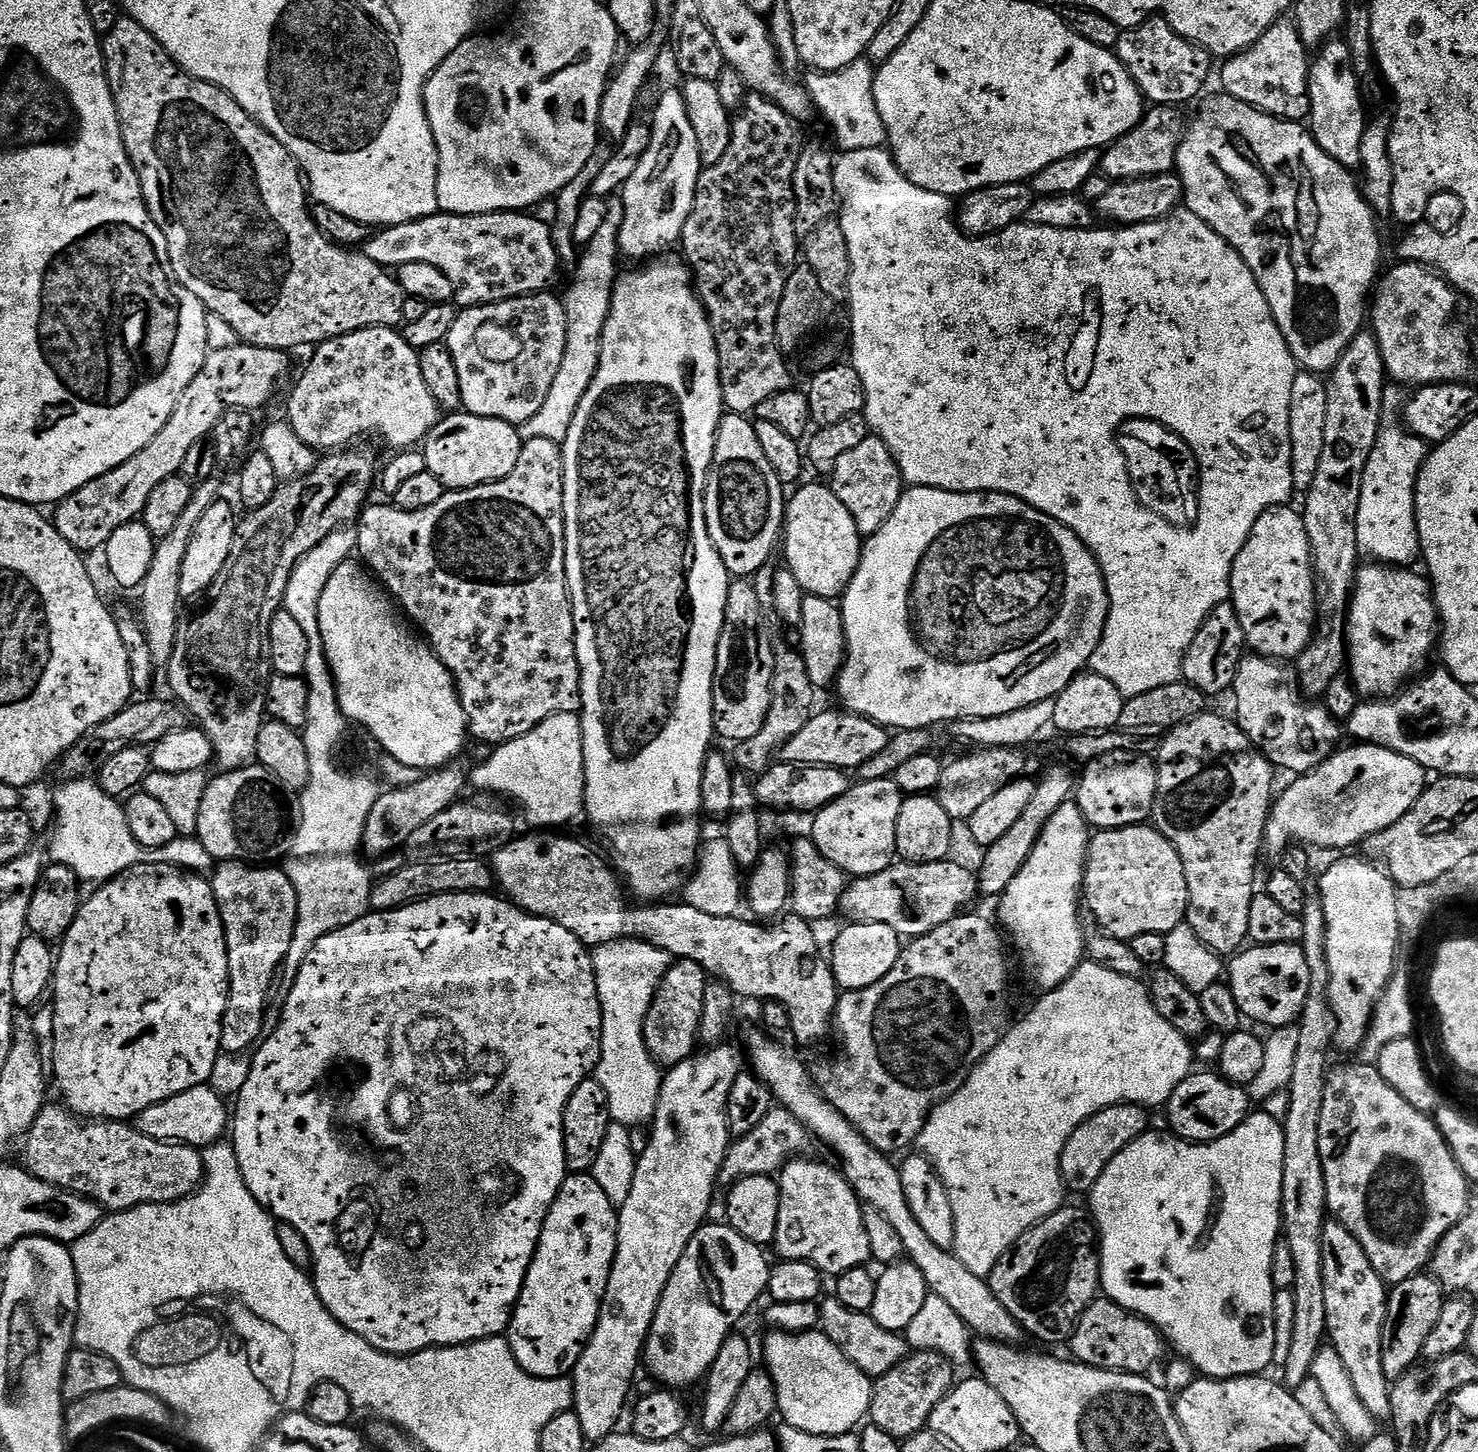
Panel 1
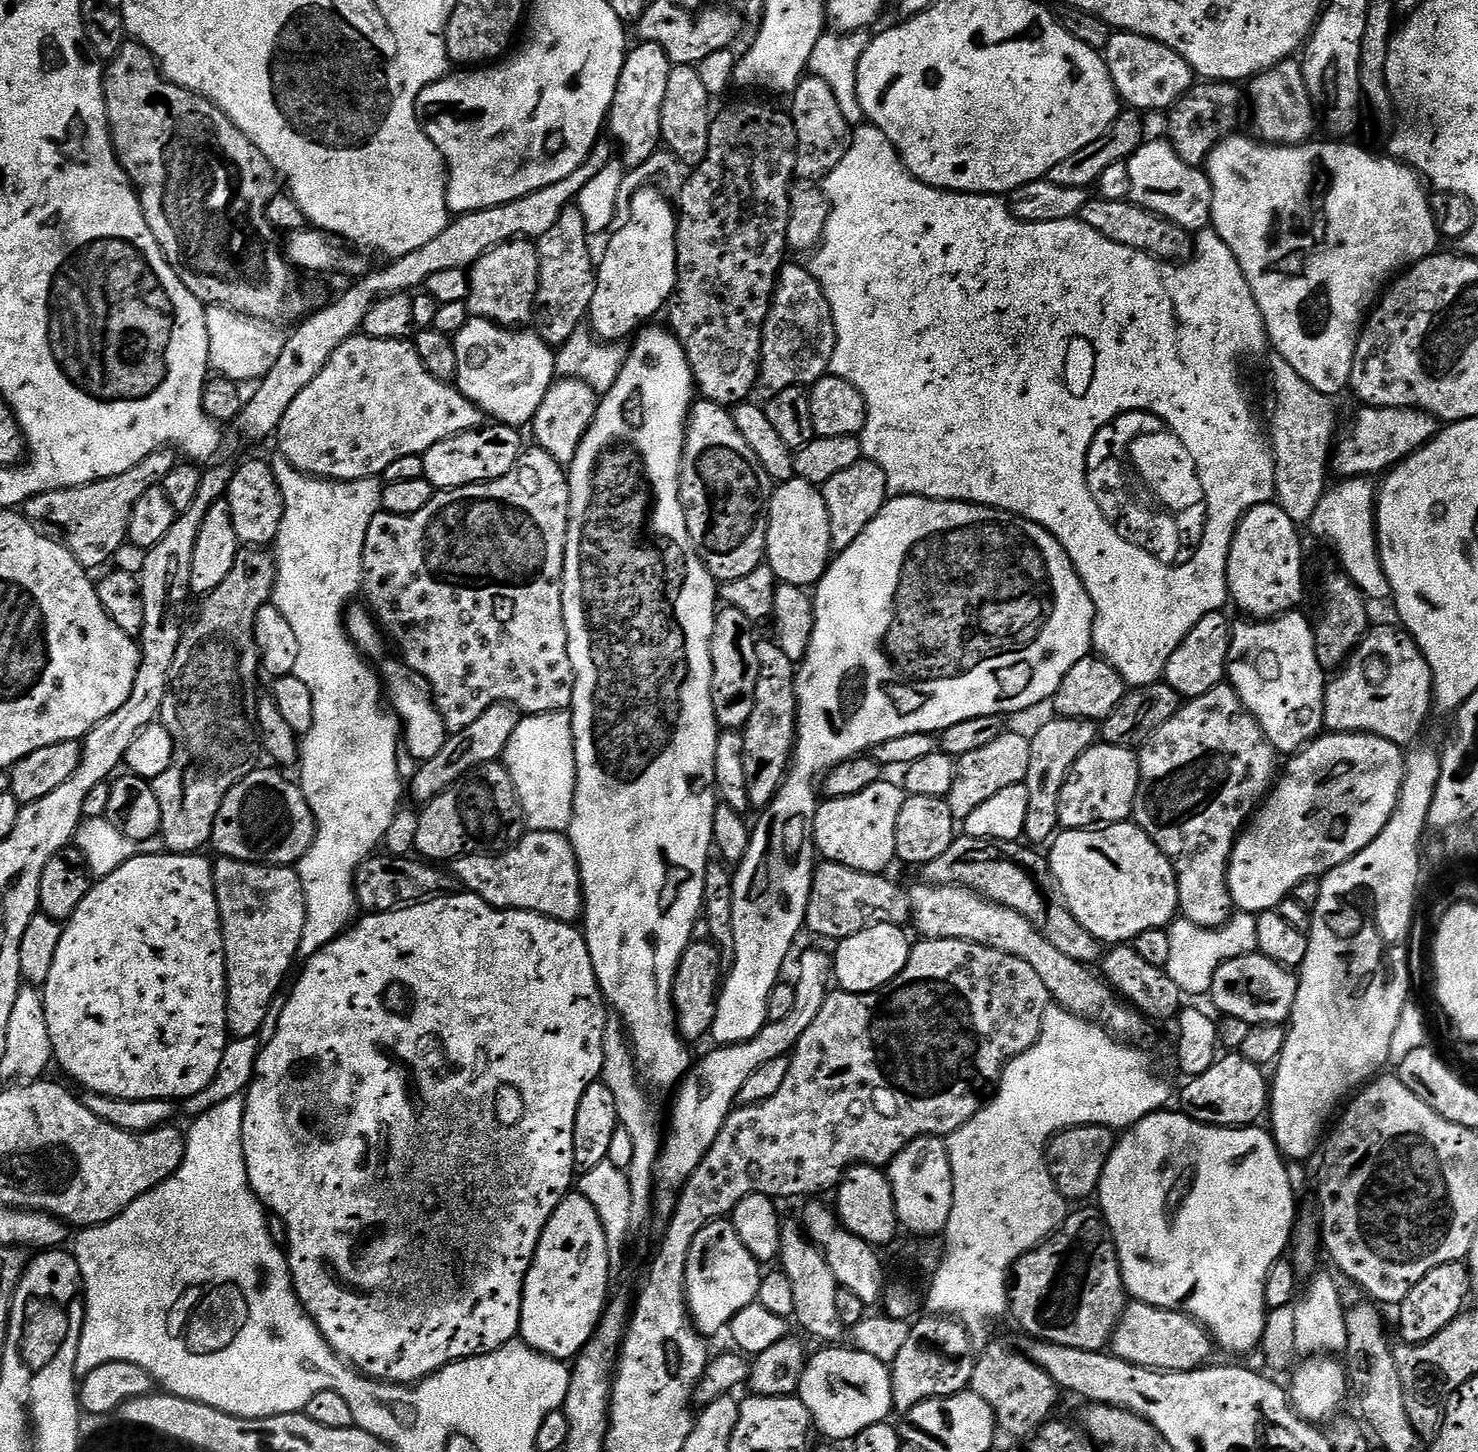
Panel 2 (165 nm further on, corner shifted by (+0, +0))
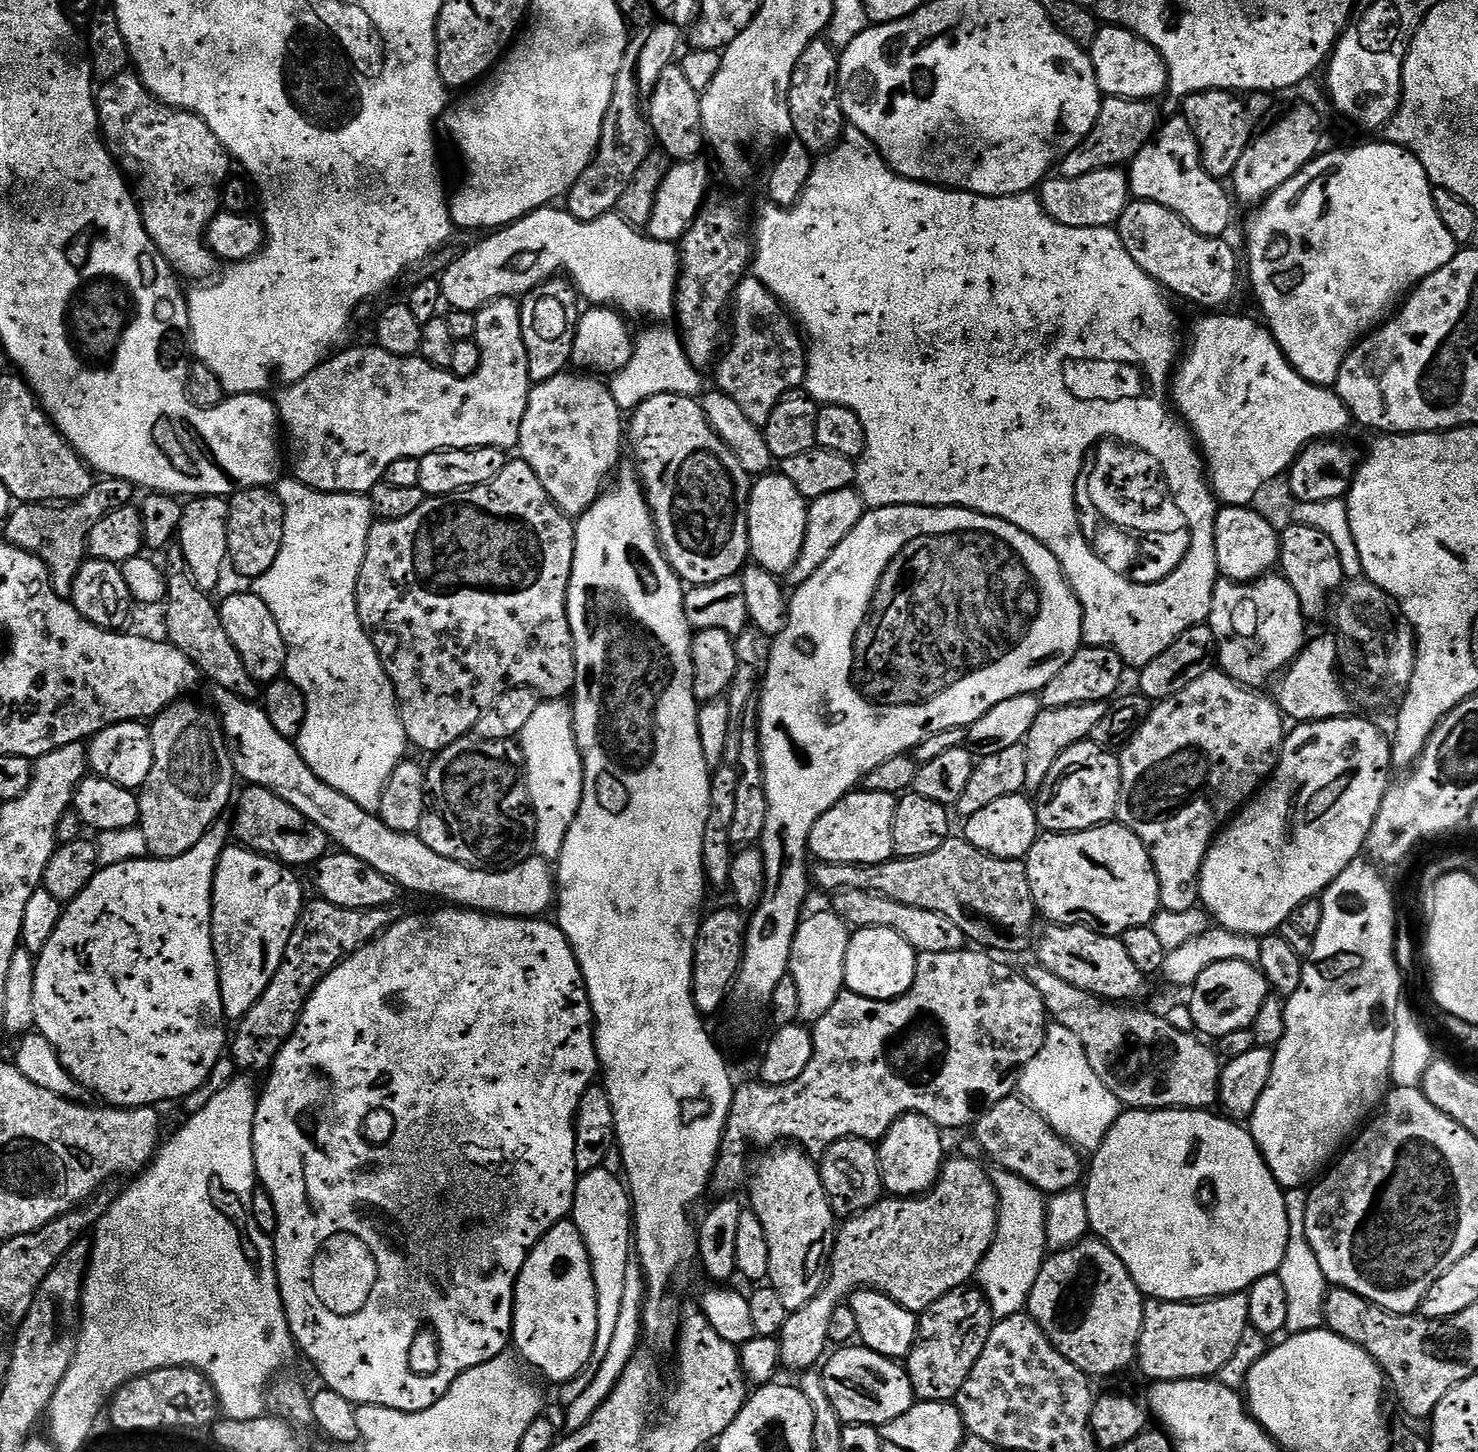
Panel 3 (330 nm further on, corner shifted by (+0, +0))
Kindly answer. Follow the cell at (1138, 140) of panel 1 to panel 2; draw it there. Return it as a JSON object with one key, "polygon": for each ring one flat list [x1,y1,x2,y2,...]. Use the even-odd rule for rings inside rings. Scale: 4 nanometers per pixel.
{"polygon":[[1200,82,1189,90,1181,100,1176,101,1172,105,1168,116,1168,133,1166,139,1171,144,1172,149,1178,154,1178,158,1182,158,1182,162,1186,162,1195,168,1201,167,1207,161,1208,155,1215,150,1227,138,1233,135,1236,123,1240,120,1240,96,1242,100,1242,92,1240,92,1235,83,1232,82]]}

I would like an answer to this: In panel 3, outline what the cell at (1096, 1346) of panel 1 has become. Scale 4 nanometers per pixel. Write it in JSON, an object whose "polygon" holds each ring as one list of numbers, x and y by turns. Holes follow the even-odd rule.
{"polygon":[[1235,1292,1229,1296,1218,1296,1210,1300,1154,1300,1149,1299,1144,1306,1144,1317,1142,1318,1142,1334,1138,1338,1138,1346,1136,1347,1135,1363,1140,1364,1140,1372,1144,1376,1149,1376,1149,1381,1155,1382,1158,1380,1206,1380,1209,1378,1219,1377,1220,1371,1231,1362,1236,1356,1236,1351,1240,1348,1240,1343,1244,1340,1244,1335,1249,1335,1250,1325,1250,1302,1247,1295,1243,1292]]}

